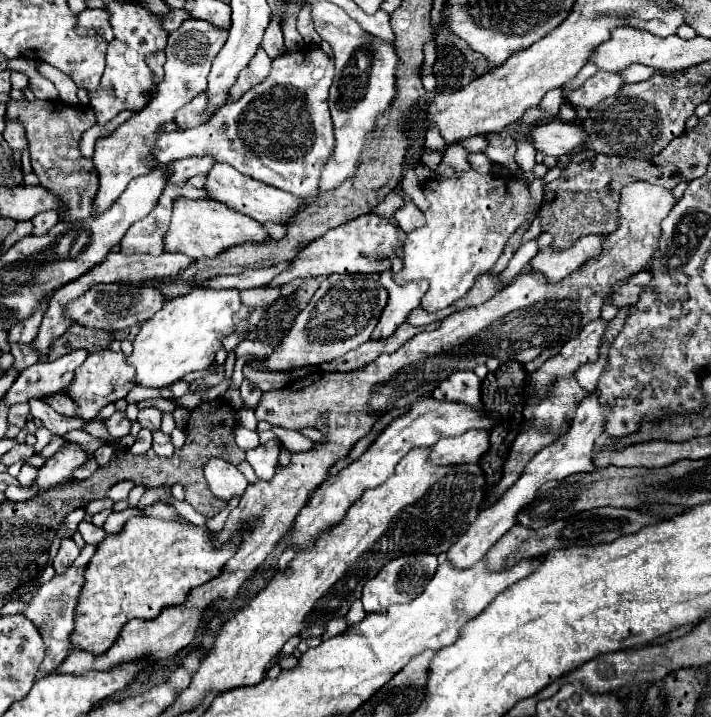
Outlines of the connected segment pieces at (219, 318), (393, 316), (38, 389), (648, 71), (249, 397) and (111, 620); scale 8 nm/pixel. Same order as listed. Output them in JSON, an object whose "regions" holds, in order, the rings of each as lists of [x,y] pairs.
{"regions":[[[[198,287],[186,295],[170,299],[150,321],[146,321],[134,339],[134,351],[128,363],[136,369],[136,383],[144,387],[166,387],[190,371],[208,369],[214,363],[222,339],[234,333],[234,315],[242,307],[238,289]]],[[[390,271],[382,273],[380,281],[382,285],[386,285],[388,305],[380,315],[380,321],[372,333],[372,339],[390,337],[406,321],[410,311],[420,305],[420,299],[428,289],[428,281],[410,281],[406,285],[396,285],[390,277]]],[[[72,351],[56,361],[38,361],[32,367],[24,369],[6,393],[8,405],[24,403],[32,397],[50,397],[66,389],[66,385],[70,385],[74,379],[74,371],[84,363],[86,357],[86,351]]],[[[632,64],[622,72],[622,76],[627,84],[632,84],[647,80],[655,73],[676,75],[679,72],[683,71],[665,72],[641,64]]],[[[244,379],[242,387],[240,387],[240,395],[242,395],[242,399],[244,399],[244,407],[252,407],[252,409],[254,409],[254,407],[258,405],[258,401],[260,401],[262,391],[260,391],[258,387],[250,385],[250,383]]],[[[132,517],[124,525],[124,529],[116,535],[108,535],[100,545],[92,561],[86,569],[86,583],[82,589],[82,595],[78,599],[78,607],[74,611],[76,615],[76,627],[72,633],[72,645],[92,651],[94,655],[104,653],[104,649],[110,649],[112,643],[118,639],[120,629],[130,619],[152,619],[158,617],[158,613],[164,607],[178,605],[186,599],[188,591],[218,577],[226,561],[236,553],[238,545],[242,543],[242,531],[236,531],[230,541],[226,541],[220,549],[214,545],[216,535],[210,533],[206,525],[198,527],[194,523],[178,523],[178,521],[164,521],[156,517]]]]}

